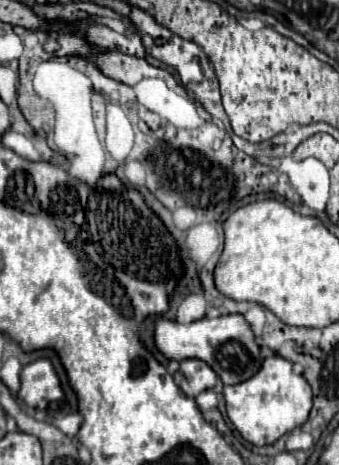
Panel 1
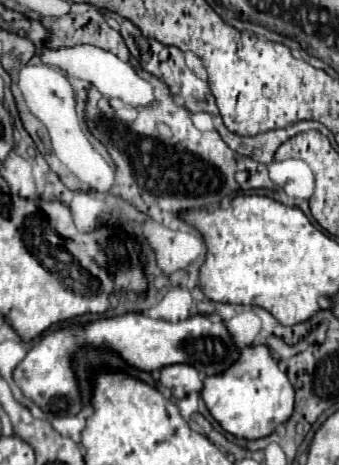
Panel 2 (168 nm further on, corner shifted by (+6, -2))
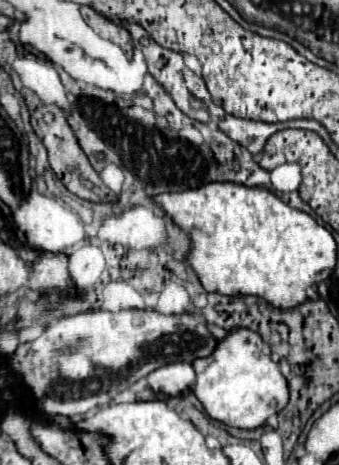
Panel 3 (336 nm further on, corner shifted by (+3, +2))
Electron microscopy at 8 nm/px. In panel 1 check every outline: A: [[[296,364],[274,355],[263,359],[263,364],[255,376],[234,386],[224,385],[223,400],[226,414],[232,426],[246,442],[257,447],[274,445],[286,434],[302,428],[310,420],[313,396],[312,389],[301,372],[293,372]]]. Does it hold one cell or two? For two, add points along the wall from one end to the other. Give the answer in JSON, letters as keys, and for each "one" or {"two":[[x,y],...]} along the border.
{"A":"one"}

